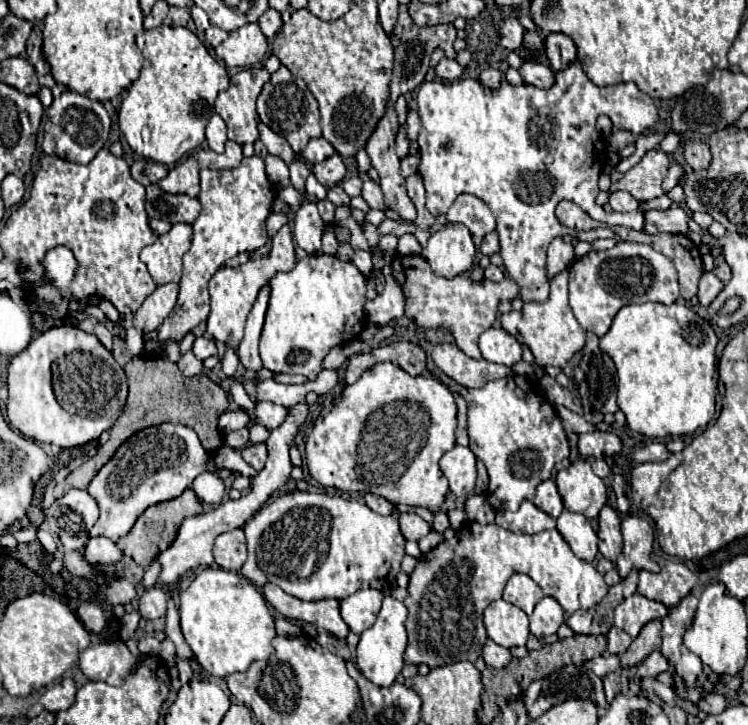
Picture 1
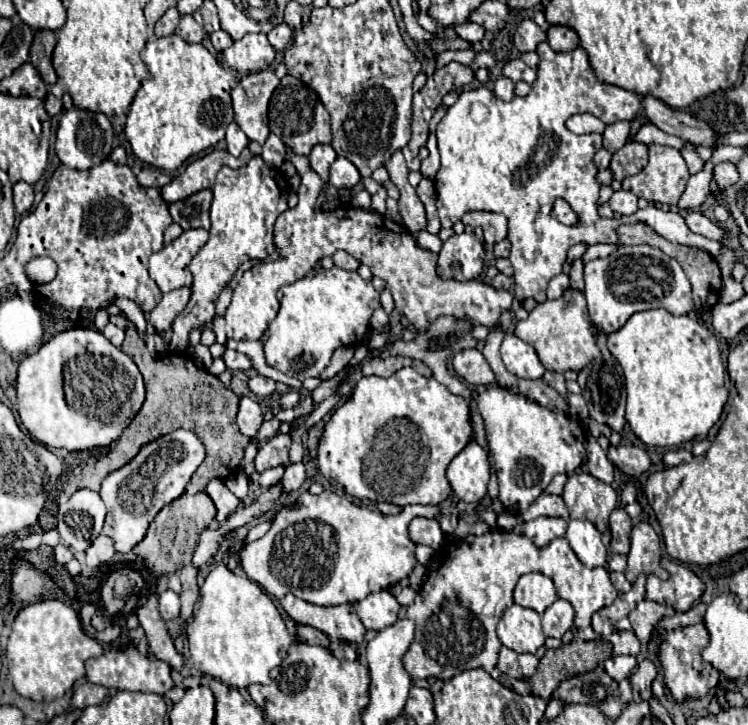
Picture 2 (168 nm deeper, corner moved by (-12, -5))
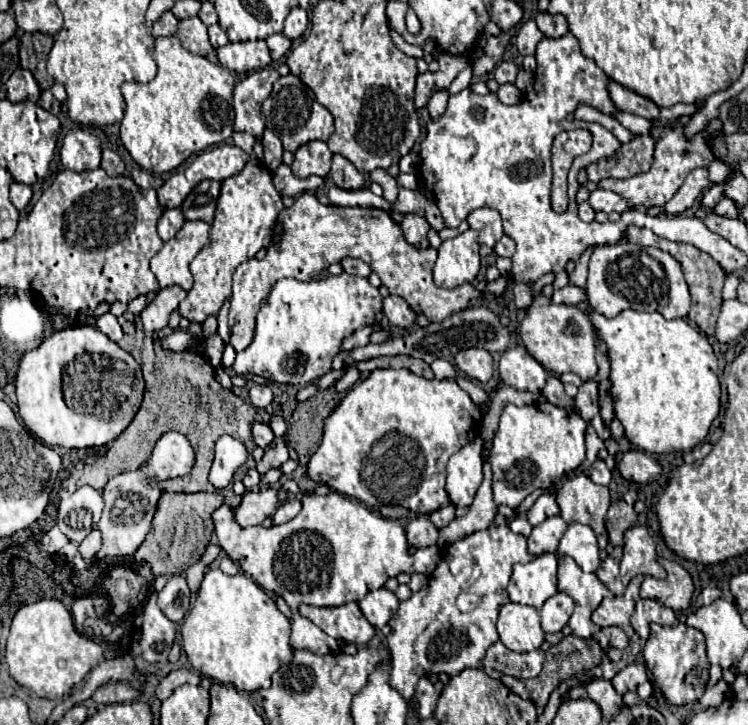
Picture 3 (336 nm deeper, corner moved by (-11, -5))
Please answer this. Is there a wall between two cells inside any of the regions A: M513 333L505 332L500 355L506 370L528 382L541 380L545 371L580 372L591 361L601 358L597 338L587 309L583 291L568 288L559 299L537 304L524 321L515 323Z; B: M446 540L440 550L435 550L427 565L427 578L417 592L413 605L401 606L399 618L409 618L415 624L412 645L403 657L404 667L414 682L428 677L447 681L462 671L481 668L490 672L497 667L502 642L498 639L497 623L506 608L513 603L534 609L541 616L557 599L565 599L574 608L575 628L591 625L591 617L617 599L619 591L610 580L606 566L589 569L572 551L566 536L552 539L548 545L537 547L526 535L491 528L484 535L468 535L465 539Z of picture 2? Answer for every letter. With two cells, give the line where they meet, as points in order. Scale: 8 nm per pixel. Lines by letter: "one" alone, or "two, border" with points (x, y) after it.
A: two, border (514, 334), (533, 348), (539, 362), (547, 369)
B: two, border (558, 597), (552, 581), (547, 576), (540, 572), (527, 572), (513, 588), (514, 602)

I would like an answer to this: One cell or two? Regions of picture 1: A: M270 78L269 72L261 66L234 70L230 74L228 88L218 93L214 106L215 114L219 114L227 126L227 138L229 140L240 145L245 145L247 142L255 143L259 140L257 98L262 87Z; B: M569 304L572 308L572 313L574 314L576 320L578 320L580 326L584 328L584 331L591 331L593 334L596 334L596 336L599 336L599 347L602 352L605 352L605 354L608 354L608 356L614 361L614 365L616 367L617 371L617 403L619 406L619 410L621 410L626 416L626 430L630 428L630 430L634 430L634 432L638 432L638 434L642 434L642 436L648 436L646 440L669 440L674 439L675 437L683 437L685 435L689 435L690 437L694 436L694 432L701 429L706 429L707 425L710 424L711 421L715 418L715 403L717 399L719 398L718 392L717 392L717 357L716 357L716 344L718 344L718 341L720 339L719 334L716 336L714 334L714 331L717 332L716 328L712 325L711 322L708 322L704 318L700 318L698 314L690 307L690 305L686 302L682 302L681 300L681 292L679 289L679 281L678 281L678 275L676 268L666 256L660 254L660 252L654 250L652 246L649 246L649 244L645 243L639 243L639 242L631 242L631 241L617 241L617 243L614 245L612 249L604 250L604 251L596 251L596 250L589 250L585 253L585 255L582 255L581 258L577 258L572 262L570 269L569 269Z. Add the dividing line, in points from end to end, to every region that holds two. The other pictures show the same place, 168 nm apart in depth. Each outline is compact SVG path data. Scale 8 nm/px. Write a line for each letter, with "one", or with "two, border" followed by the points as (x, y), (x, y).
A: one
B: two, border (680, 300), (670, 304), (656, 301), (628, 303), (615, 314), (609, 328), (599, 337)

